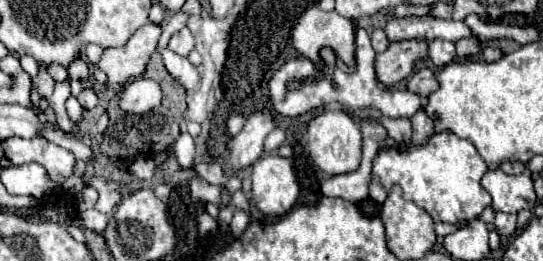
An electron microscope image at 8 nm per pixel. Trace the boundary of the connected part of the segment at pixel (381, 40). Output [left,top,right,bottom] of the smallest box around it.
[370,28,390,52]

